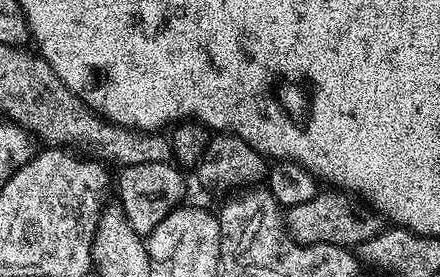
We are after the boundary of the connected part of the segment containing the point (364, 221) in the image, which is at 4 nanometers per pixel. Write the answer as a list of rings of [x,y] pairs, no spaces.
[[[319,191],[307,203],[295,203],[284,210],[285,230],[292,241],[300,245],[343,245],[356,247],[371,239],[383,228],[380,216],[364,201],[344,191]]]

